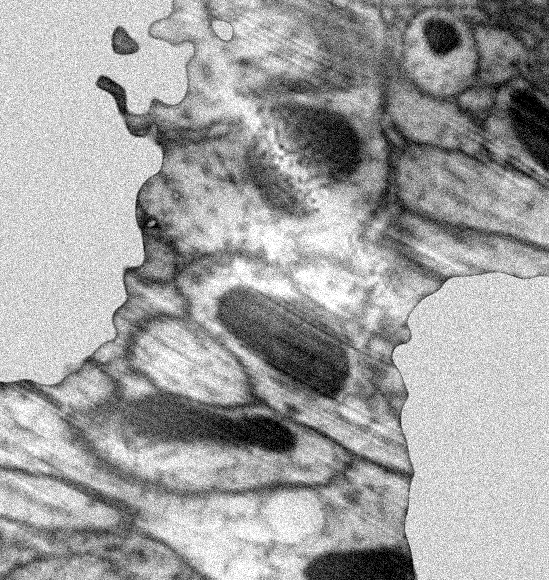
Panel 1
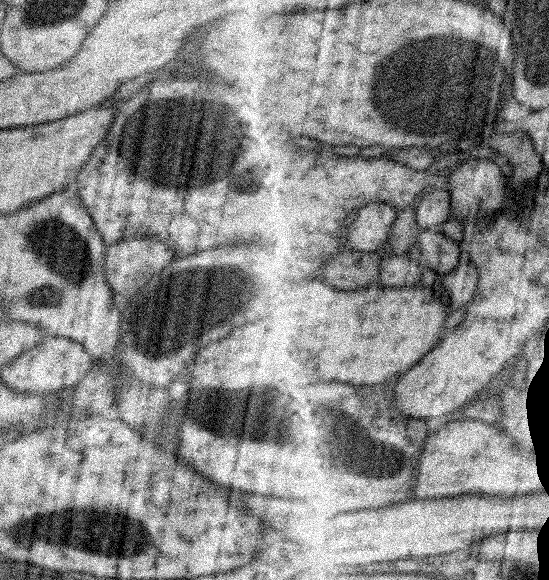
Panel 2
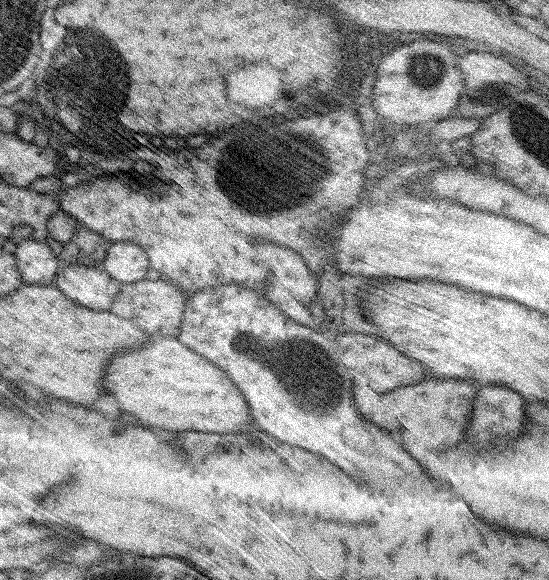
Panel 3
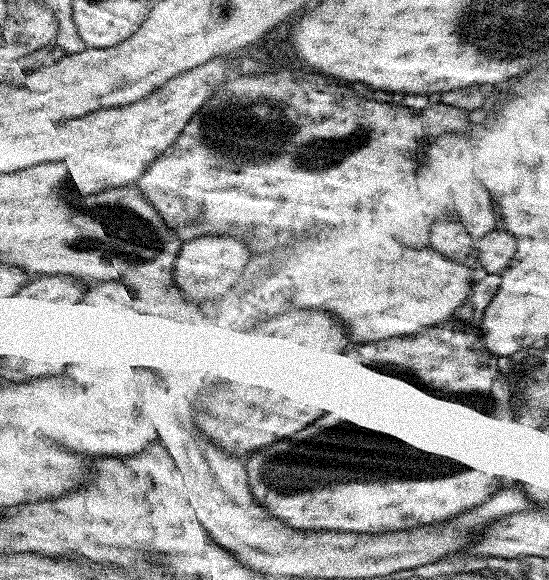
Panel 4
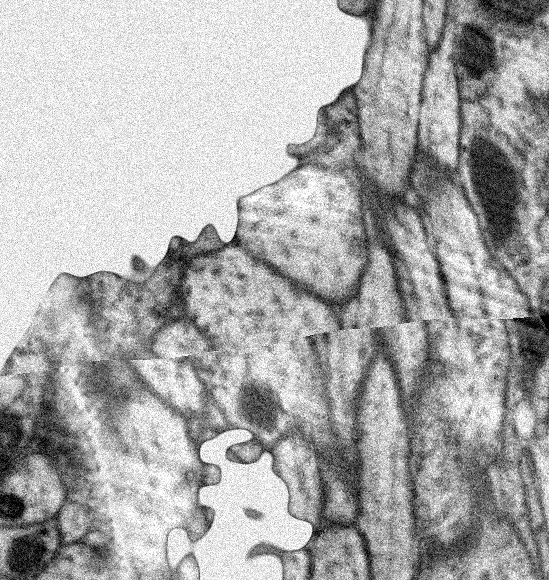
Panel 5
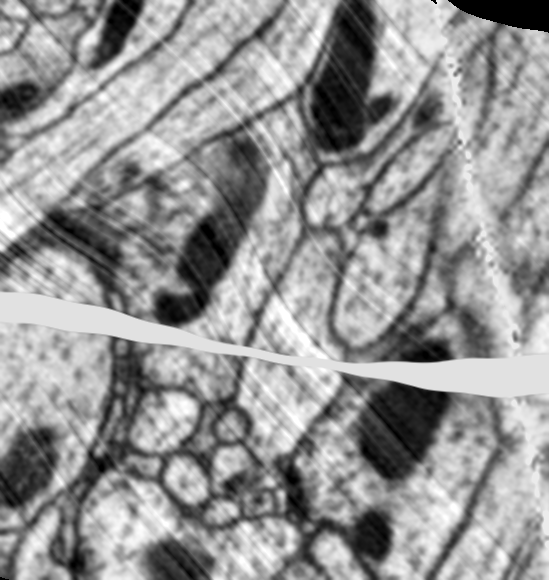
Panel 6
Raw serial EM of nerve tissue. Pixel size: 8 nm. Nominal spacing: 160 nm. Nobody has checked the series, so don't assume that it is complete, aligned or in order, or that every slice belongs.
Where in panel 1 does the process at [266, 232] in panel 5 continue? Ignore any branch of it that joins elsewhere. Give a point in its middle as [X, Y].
[180, 359]

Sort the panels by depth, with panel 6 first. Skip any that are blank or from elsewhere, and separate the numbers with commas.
6, 4, 2, 1, 3, 5

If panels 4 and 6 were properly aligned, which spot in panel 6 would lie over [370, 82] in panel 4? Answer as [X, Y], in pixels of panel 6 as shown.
[110, 300]

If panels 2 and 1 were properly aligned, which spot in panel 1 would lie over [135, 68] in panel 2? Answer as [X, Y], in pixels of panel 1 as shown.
[358, 84]

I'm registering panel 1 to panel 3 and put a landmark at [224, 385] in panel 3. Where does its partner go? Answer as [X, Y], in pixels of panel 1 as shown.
[205, 350]

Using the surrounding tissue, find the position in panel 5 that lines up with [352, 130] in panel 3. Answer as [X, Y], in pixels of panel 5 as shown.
[55, 460]

